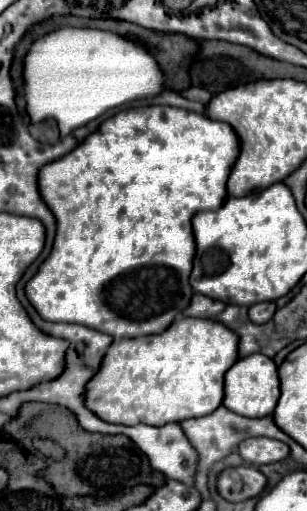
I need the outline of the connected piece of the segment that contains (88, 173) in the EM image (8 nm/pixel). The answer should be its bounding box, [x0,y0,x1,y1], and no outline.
[26,105,240,339]

